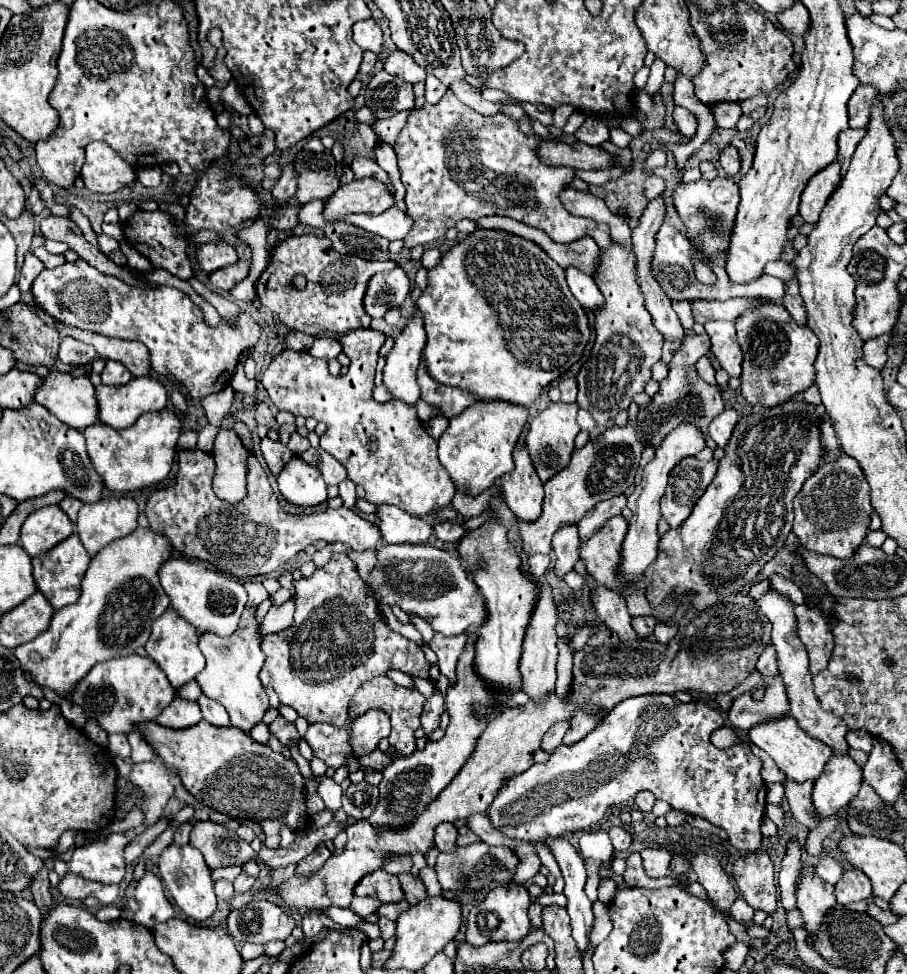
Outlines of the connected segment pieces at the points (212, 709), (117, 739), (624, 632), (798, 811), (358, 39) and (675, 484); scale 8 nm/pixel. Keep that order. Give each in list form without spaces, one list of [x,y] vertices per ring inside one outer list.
[[[200,696],[198,698],[198,704],[200,704],[200,710],[202,710],[202,716],[206,722],[214,724],[214,726],[230,726],[230,718],[228,718],[228,712],[212,698],[208,696]]]
[[[108,734],[108,750],[120,758],[130,756],[130,746],[128,746],[126,734]]]
[[[598,586],[592,596],[594,608],[600,616],[600,620],[606,624],[608,630],[612,630],[620,640],[624,642],[638,642],[638,634],[630,626],[630,614],[626,608],[626,600],[620,598],[620,594],[612,590],[604,590],[604,586]]]
[[[786,780],[784,782],[784,796],[790,804],[790,810],[794,814],[794,818],[808,826],[808,828],[814,828],[820,820],[818,818],[812,818],[812,788],[814,788],[814,782],[792,782],[792,780]]]
[[[372,18],[356,22],[354,24],[354,42],[362,50],[372,50],[372,52],[380,54],[380,50],[382,50],[382,30],[380,30],[380,26]]]
[[[696,456],[682,458],[670,472],[666,492],[660,500],[662,516],[666,522],[676,528],[688,514],[692,512],[692,506],[696,500],[704,494],[708,484],[714,480],[718,468],[718,460],[702,462]]]

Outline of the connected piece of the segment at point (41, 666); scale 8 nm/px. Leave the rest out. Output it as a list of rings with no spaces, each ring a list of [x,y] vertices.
[[[136,528],[132,534],[118,538],[104,546],[90,562],[84,580],[82,580],[82,594],[78,602],[64,606],[62,610],[54,612],[54,620],[46,632],[42,632],[32,642],[16,646],[12,652],[18,658],[22,670],[32,676],[38,686],[52,688],[60,698],[70,698],[76,684],[90,672],[90,668],[98,662],[130,656],[136,652],[138,646],[144,646],[152,622],[168,608],[170,598],[160,586],[158,568],[172,556],[172,544],[164,534],[158,534],[150,528]]]

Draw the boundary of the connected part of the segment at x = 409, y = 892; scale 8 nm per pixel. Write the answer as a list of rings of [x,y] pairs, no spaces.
[[[400,872],[398,874],[398,880],[402,884],[402,890],[404,890],[404,898],[410,902],[410,904],[416,904],[420,900],[426,898],[426,886],[412,874],[412,872]]]

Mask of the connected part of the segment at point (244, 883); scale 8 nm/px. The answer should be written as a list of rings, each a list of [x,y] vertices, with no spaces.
[[[240,874],[236,880],[234,880],[234,890],[236,894],[242,894],[242,892],[248,892],[252,886],[254,886],[256,878],[248,876],[248,874]]]

